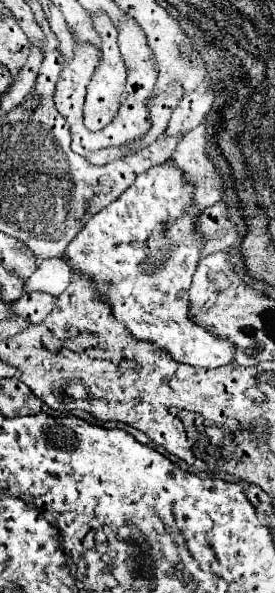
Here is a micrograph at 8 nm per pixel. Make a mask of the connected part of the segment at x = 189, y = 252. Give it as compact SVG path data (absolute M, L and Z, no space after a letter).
M173 160L149 168L145 174L137 176L137 180L119 196L117 202L105 206L85 224L85 228L67 246L65 258L73 270L77 268L79 272L93 276L99 292L113 306L115 318L125 322L137 340L149 340L159 348L165 348L177 362L217 368L231 364L237 348L231 340L213 336L207 328L193 324L193 318L189 316L189 288L205 246L203 236L195 232L201 214L195 212L193 190L195 186L185 178L185 172L177 168Z

